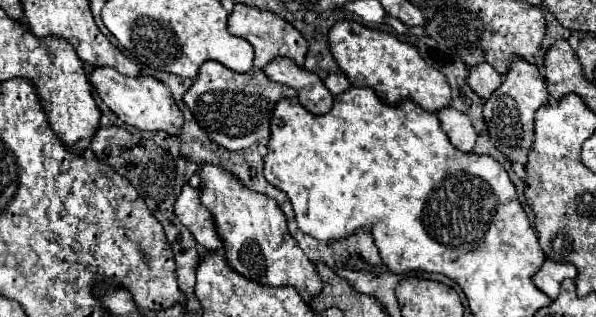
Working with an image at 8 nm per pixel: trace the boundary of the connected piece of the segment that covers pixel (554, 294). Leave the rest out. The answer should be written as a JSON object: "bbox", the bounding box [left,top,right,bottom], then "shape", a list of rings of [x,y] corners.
{"bbox":[534,260,578,298],"shape":[[[546,260],[544,266],[540,268],[540,272],[534,276],[534,284],[544,292],[548,294],[550,298],[558,298],[558,290],[560,290],[560,284],[566,280],[566,278],[572,278],[576,280],[578,270],[574,270],[574,266],[570,264],[558,264],[554,260]]]}

